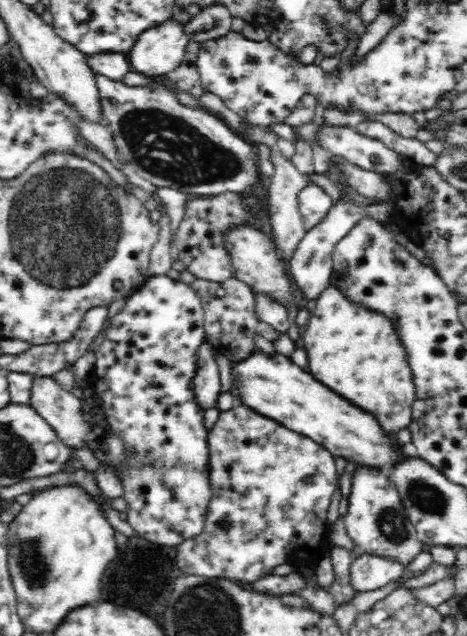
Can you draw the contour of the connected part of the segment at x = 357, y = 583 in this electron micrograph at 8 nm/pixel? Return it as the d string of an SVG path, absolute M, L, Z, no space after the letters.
M364 553L355 558L351 570L355 589L366 591L384 587L392 579L405 576L407 564L391 555Z

